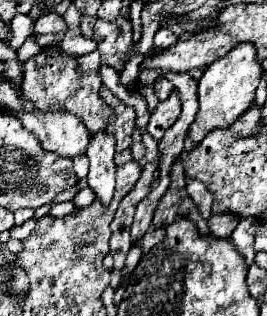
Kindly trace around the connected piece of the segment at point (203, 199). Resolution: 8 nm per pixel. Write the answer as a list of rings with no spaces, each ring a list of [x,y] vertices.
[[[186,176],[186,192],[188,192],[188,196],[192,198],[192,202],[200,208],[200,214],[202,214],[204,218],[208,218],[208,216],[212,214],[212,212],[210,212],[212,194],[208,192],[208,188],[206,188],[202,182],[198,182],[198,180]]]

